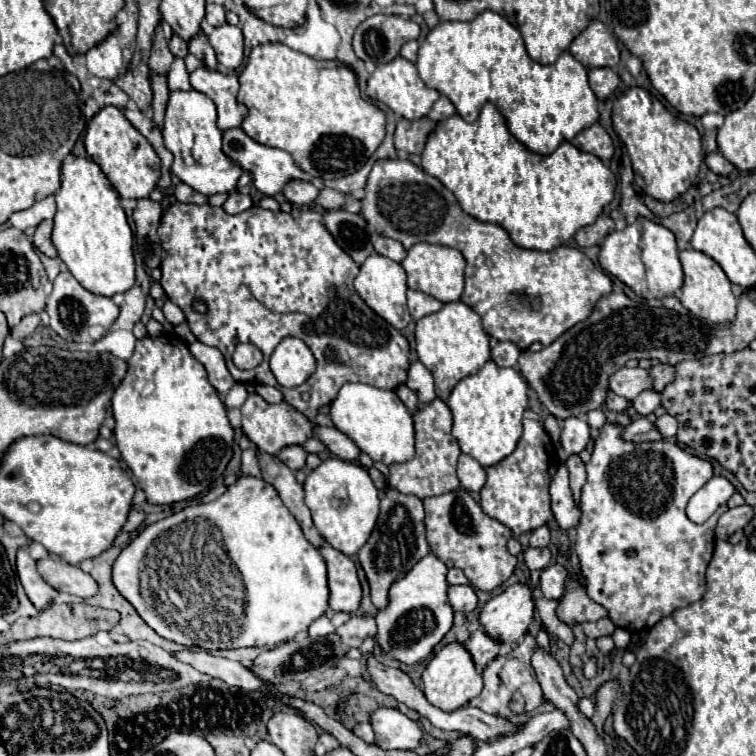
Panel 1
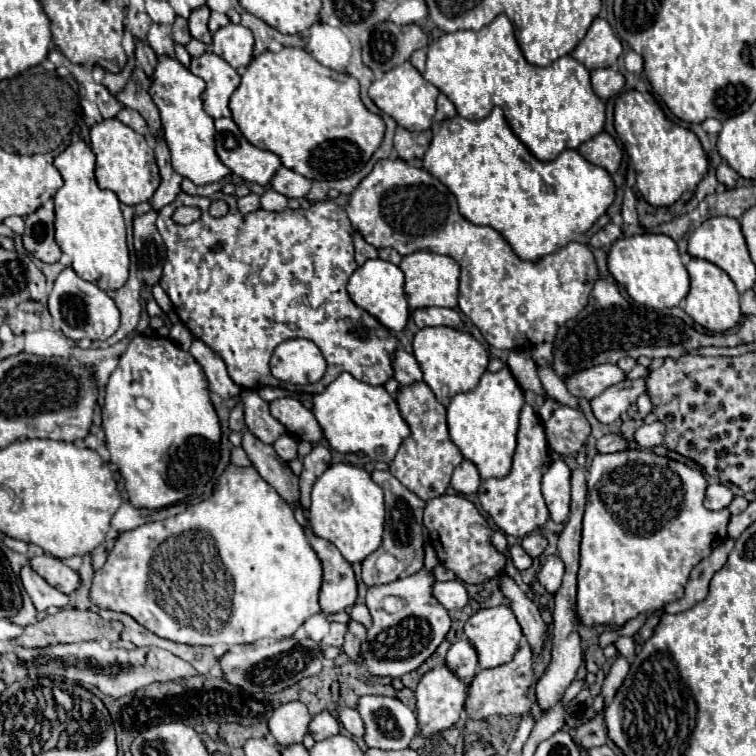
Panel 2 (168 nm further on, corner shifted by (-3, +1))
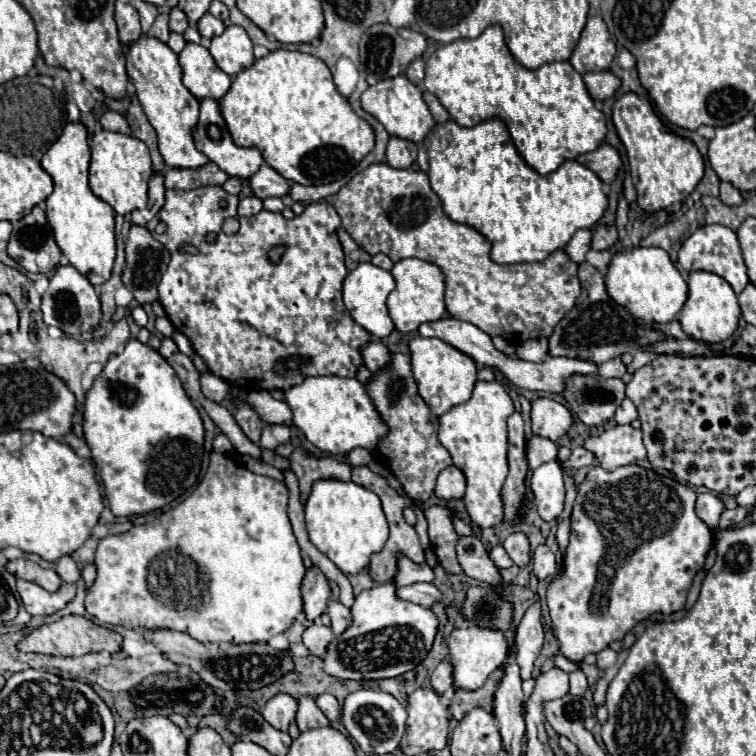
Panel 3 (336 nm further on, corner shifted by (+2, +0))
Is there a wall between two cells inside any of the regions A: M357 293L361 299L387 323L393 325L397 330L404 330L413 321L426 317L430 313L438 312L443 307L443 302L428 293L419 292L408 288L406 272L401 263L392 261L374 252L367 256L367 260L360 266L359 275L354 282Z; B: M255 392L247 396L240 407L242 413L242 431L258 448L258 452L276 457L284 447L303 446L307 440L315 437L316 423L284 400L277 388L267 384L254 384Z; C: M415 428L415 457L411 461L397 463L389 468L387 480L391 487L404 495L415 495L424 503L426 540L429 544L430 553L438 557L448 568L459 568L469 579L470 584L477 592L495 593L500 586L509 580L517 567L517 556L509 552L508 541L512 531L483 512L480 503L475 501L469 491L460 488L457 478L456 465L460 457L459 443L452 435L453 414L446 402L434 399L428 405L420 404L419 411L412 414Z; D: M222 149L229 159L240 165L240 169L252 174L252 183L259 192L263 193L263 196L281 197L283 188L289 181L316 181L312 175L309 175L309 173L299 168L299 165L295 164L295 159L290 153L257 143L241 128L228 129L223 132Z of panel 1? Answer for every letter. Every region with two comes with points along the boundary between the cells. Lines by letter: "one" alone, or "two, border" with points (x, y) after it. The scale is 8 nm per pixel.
A: two, border (408, 288), (405, 291), (405, 298), (407, 310), (413, 320)
B: two, border (255, 392), (268, 402), (274, 403), (284, 400)
C: two, border (459, 488), (457, 487), (453, 490), (421, 499)
D: one

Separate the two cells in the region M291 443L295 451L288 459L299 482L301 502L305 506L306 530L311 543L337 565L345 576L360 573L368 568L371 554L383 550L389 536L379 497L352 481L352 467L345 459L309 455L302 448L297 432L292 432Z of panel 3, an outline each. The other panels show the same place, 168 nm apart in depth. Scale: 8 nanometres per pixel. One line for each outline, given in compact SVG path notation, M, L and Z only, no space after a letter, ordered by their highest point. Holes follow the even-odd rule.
M292 432L291 443L295 446L295 451L288 459L291 461L291 470L293 470L299 482L301 502L306 502L311 486L319 479L352 480L352 467L345 459L328 455L316 458L309 455L302 448L297 432Z
M319 479L311 486L304 506L306 530L311 543L345 576L368 568L371 554L383 550L389 531L382 503L373 491L363 485L352 480Z

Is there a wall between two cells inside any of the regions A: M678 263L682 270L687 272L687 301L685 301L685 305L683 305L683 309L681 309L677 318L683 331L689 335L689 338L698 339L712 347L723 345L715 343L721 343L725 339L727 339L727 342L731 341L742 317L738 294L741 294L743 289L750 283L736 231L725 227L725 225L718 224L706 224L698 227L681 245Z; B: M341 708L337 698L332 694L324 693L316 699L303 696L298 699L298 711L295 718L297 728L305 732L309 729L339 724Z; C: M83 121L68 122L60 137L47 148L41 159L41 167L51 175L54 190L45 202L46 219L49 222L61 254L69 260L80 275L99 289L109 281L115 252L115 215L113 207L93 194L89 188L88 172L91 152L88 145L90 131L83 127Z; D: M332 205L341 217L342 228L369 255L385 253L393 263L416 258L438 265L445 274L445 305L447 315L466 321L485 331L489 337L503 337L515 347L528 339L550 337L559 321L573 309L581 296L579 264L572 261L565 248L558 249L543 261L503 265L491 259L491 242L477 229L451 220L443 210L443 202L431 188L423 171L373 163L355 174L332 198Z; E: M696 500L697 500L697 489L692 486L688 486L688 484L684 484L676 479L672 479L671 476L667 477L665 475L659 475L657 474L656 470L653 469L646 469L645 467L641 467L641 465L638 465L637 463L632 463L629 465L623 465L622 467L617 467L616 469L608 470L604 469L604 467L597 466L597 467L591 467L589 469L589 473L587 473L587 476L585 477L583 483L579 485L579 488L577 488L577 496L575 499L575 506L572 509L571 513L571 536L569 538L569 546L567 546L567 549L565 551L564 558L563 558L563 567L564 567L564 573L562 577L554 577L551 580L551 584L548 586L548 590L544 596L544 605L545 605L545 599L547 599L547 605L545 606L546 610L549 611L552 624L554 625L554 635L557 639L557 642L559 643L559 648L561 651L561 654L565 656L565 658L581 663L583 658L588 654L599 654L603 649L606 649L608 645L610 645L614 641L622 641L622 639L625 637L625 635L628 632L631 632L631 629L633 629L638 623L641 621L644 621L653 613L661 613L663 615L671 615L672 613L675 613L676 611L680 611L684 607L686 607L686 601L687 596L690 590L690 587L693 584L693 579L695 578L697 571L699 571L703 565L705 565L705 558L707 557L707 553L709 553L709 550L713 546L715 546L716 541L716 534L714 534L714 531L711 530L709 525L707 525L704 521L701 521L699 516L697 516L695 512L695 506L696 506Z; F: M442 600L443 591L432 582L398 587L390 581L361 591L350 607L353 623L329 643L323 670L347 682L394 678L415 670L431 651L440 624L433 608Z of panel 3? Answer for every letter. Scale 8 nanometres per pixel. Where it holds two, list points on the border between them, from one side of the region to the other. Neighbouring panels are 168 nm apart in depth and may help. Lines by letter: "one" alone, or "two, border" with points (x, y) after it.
A: two, border (687, 273), (690, 270), (699, 269), (714, 272), (737, 294)
B: two, border (315, 699), (314, 702), (320, 711), (332, 723)
C: one
D: one
E: one
F: two, border (399, 587), (396, 593), (401, 598), (432, 609)

